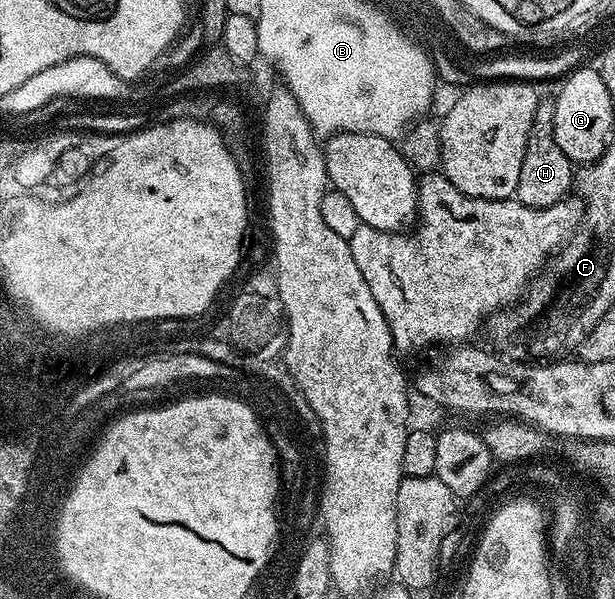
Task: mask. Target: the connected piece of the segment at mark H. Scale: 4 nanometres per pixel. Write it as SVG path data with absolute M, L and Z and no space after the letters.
M543 96L540 97L537 112L533 116L533 128L525 144L525 160L521 160L521 180L517 180L513 197L529 208L544 210L564 201L570 195L567 193L572 193L572 190L573 163L569 156L565 156L565 152L561 152L561 144L557 144L555 135L555 100L554 97Z

